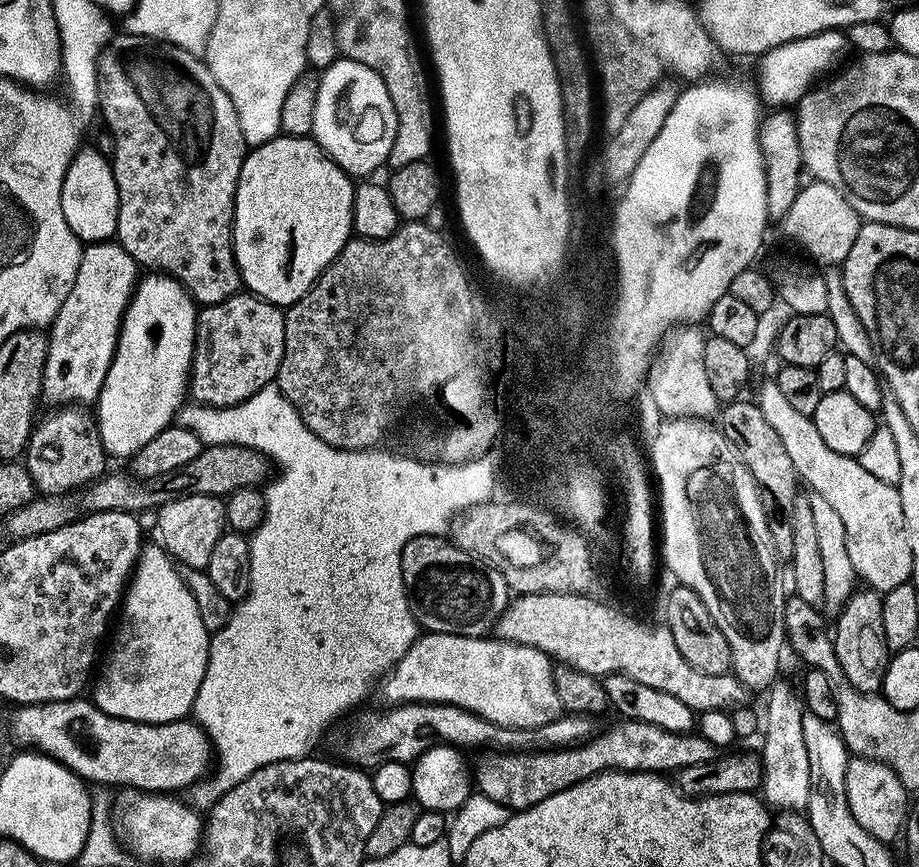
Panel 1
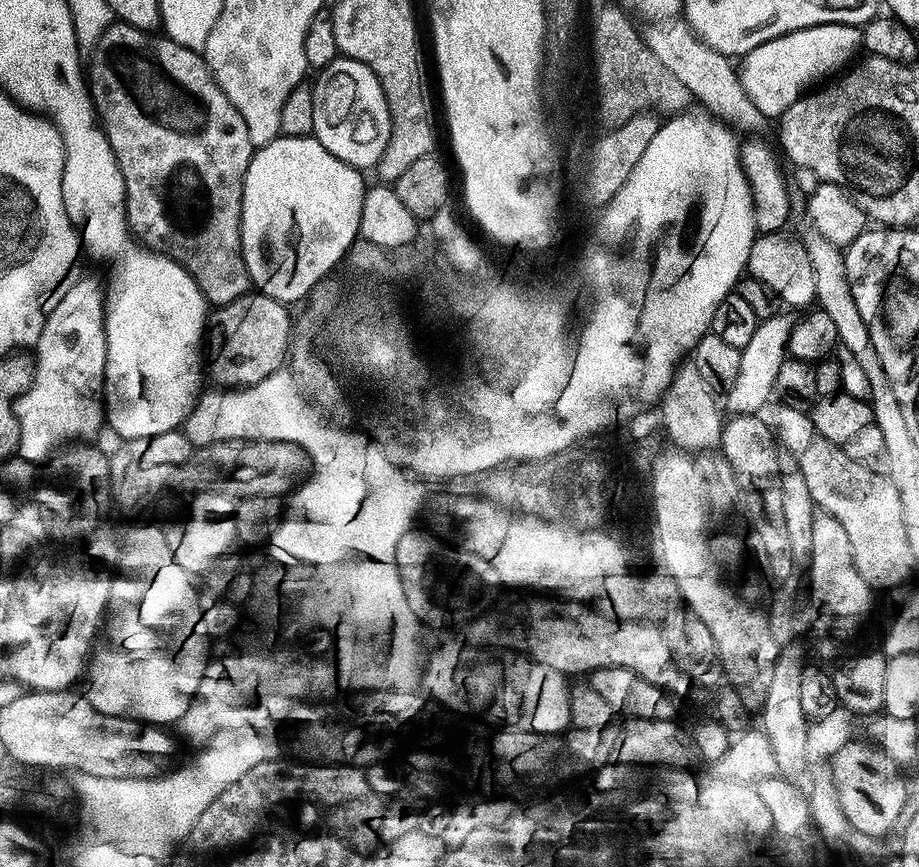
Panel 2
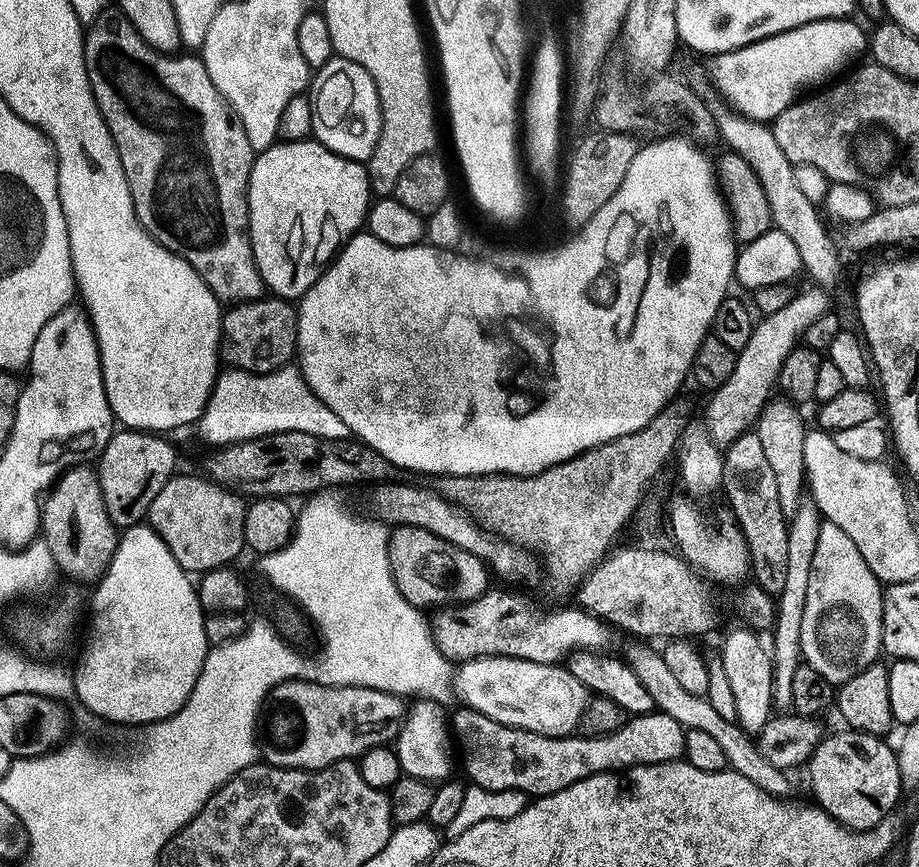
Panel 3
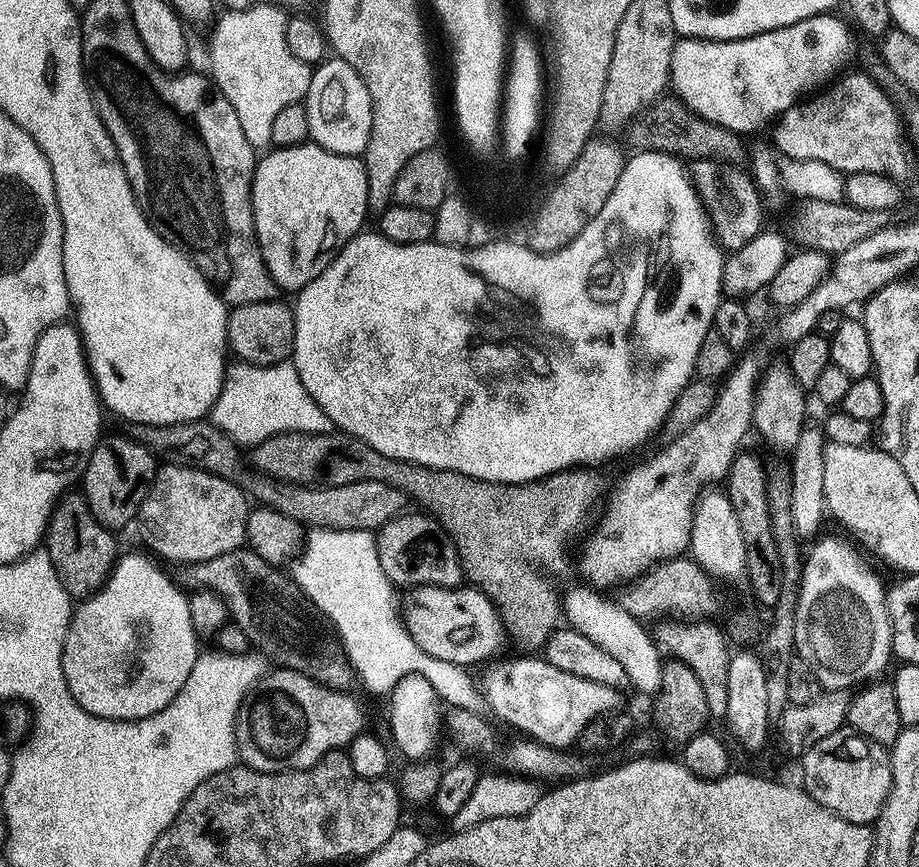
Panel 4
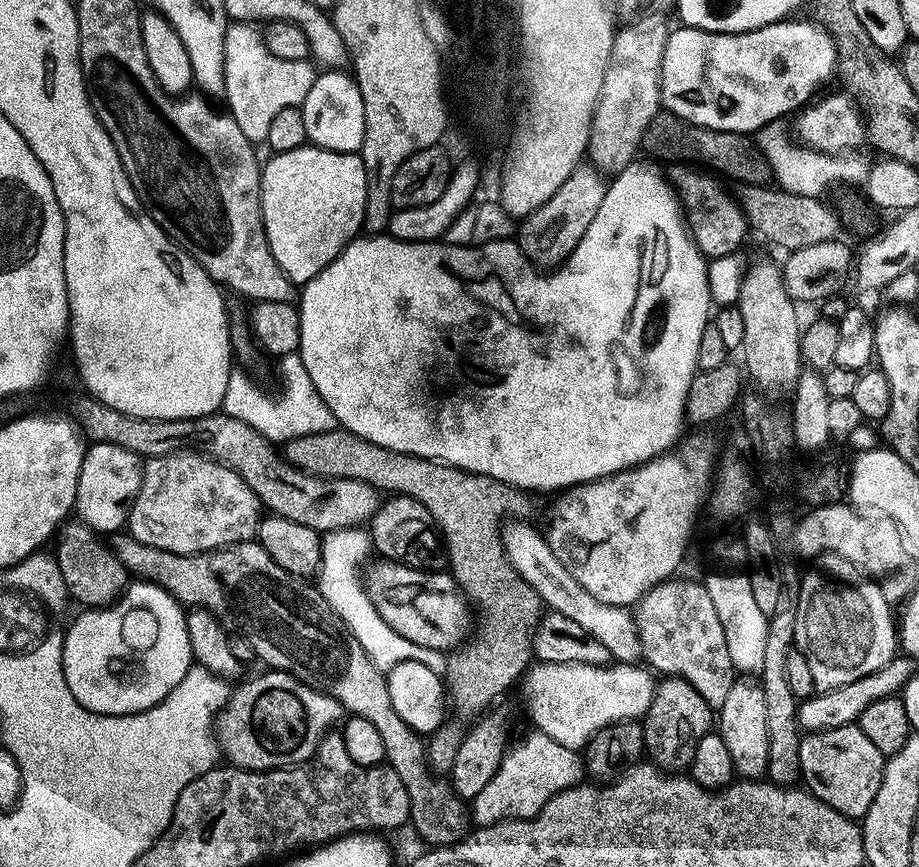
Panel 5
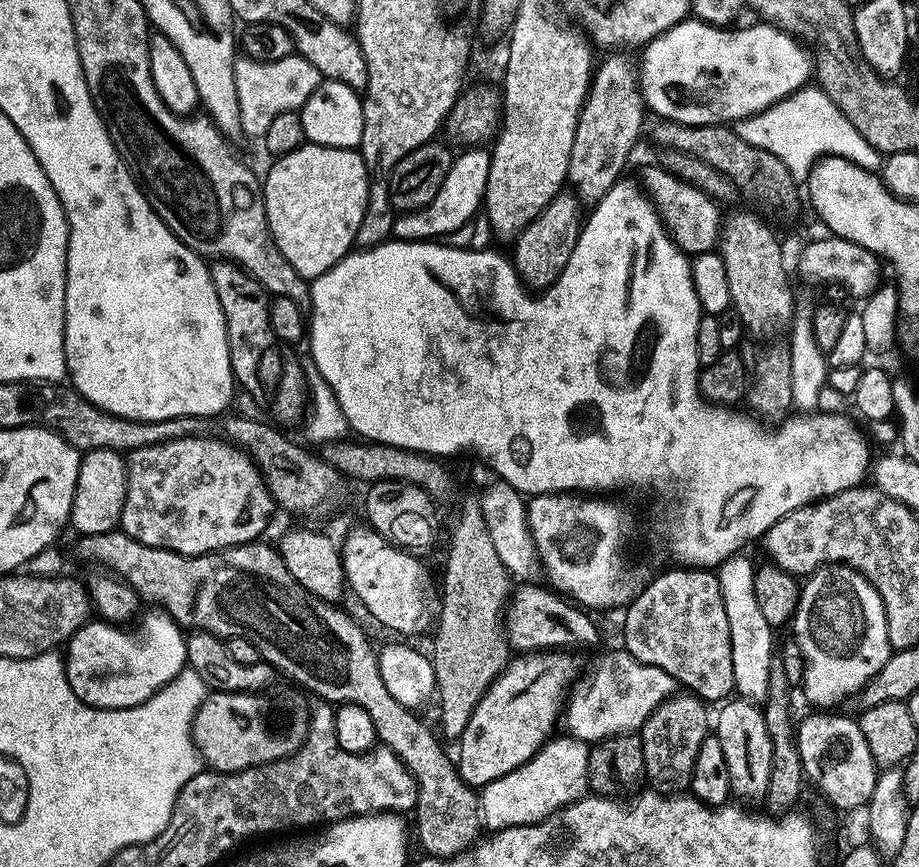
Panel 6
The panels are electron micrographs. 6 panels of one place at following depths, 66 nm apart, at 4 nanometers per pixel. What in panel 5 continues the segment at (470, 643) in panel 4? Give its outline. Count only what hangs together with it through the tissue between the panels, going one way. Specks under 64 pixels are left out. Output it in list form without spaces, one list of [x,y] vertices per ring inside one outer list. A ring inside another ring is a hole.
[[[383,558],[377,561],[369,572],[367,569],[366,587],[368,597],[390,630],[398,630],[398,634],[410,638],[410,642],[418,646],[445,654],[465,643],[473,629],[474,616],[451,572],[411,568]]]

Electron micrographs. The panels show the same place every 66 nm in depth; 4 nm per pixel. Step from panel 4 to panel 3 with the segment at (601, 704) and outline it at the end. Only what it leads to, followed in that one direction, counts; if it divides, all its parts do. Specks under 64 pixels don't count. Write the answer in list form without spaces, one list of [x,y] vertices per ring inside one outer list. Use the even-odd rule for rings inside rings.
[[[478,656],[475,660],[466,660],[459,665],[458,671],[454,676],[454,688],[461,696],[463,703],[467,707],[478,710],[482,714],[486,714],[490,718],[494,718],[500,724],[506,726],[514,726],[515,728],[521,728],[522,730],[530,730],[531,732],[537,732],[538,734],[546,734],[547,736],[571,736],[579,729],[580,719],[583,716],[584,708],[587,707],[590,701],[590,693],[586,686],[582,686],[582,682],[578,682],[578,678],[574,678],[574,674],[568,672],[567,667],[560,664],[539,664],[538,662],[530,662],[529,660],[519,660],[513,656]]]

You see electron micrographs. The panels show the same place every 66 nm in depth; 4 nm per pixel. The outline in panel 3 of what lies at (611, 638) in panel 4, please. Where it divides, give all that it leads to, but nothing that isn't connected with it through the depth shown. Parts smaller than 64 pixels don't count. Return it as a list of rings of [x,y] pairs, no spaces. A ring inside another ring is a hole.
[[[636,648],[632,652],[632,656],[629,655],[628,661],[634,673],[638,675],[638,680],[650,692],[653,707],[657,711],[669,714],[686,730],[699,729],[717,739],[717,743],[725,751],[729,769],[742,774],[744,778],[749,778],[750,782],[754,782],[769,796],[789,797],[787,796],[790,792],[790,780],[787,777],[789,775],[762,757],[757,743],[739,724],[733,720],[719,717],[718,710],[709,704],[707,697],[690,694],[683,686],[679,685],[677,676],[671,674],[667,669],[663,655],[648,648]]]

